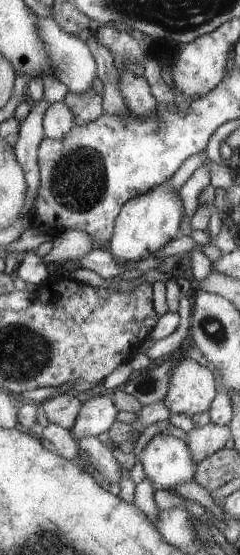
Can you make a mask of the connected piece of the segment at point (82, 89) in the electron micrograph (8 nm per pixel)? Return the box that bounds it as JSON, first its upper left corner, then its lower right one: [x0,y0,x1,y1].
[39,18,100,96]

